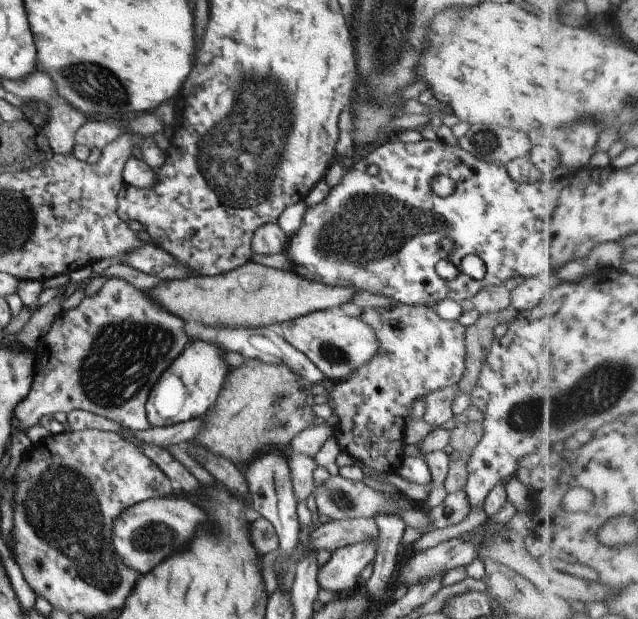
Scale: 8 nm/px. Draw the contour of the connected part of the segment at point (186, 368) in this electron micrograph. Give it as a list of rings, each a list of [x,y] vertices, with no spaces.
[[[201,340],[191,342],[175,362],[159,376],[147,396],[144,412],[150,427],[165,427],[179,424],[189,418],[201,416],[215,402],[227,376],[227,364],[223,360],[223,350],[215,344]]]

